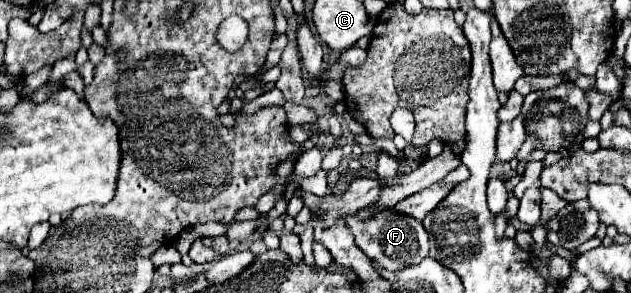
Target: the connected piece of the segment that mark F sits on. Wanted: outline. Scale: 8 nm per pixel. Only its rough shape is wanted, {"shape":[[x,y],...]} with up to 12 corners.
{"shape":[[386,210],[346,218],[358,248],[388,272],[428,256],[422,222]]}

